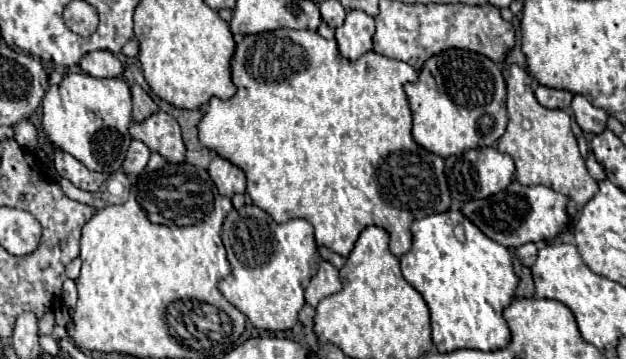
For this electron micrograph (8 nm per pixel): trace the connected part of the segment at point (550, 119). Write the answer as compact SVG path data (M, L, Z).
M504 63L504 79L508 89L508 127L504 135L498 139L496 147L502 153L508 153L516 163L516 179L524 185L546 185L558 193L570 197L568 213L576 215L576 211L586 205L598 191L596 179L590 177L586 163L578 151L576 137L570 131L570 115L562 109L546 109L542 107L532 91L532 79L526 69L518 65Z

